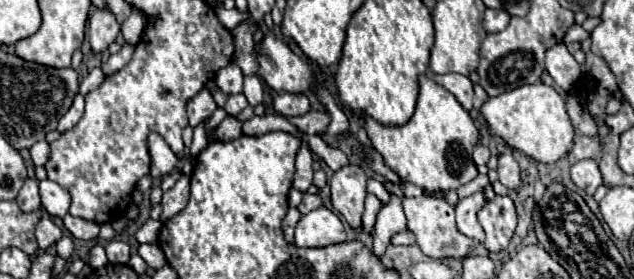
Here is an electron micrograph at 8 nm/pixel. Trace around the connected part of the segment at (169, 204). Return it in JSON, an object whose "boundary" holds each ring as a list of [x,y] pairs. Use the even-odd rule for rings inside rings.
{"boundary":[[[181,174],[181,178],[175,182],[175,186],[163,194],[161,222],[167,222],[175,214],[179,214],[187,206],[187,200],[189,200],[189,176]]]}

